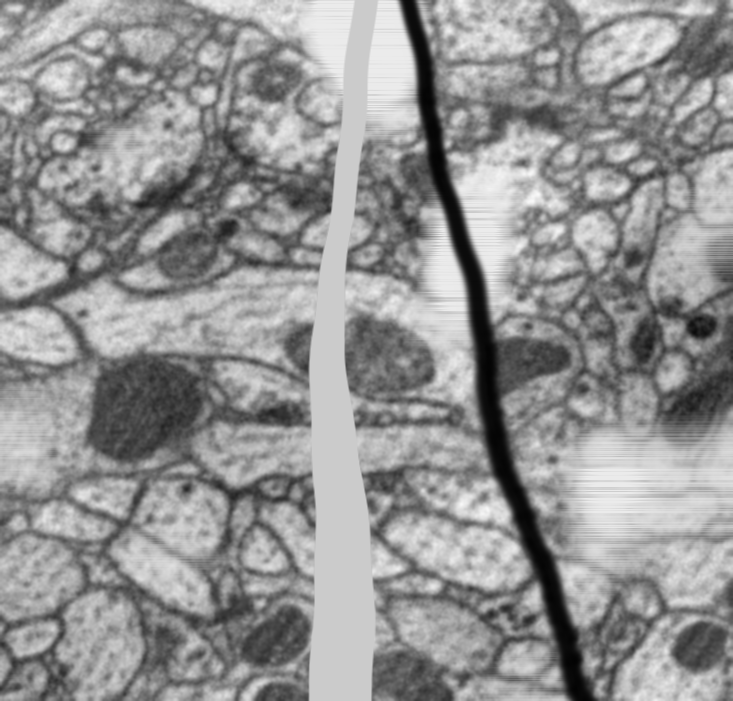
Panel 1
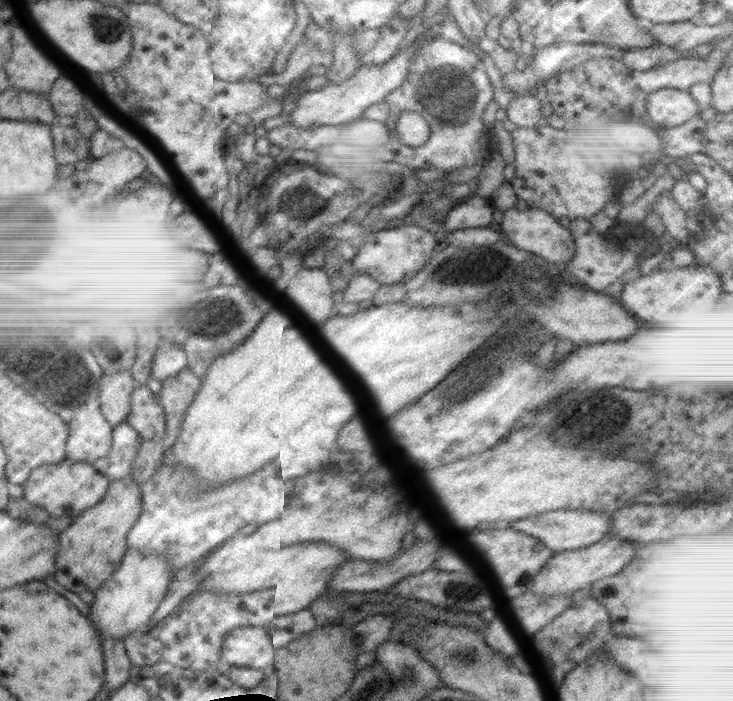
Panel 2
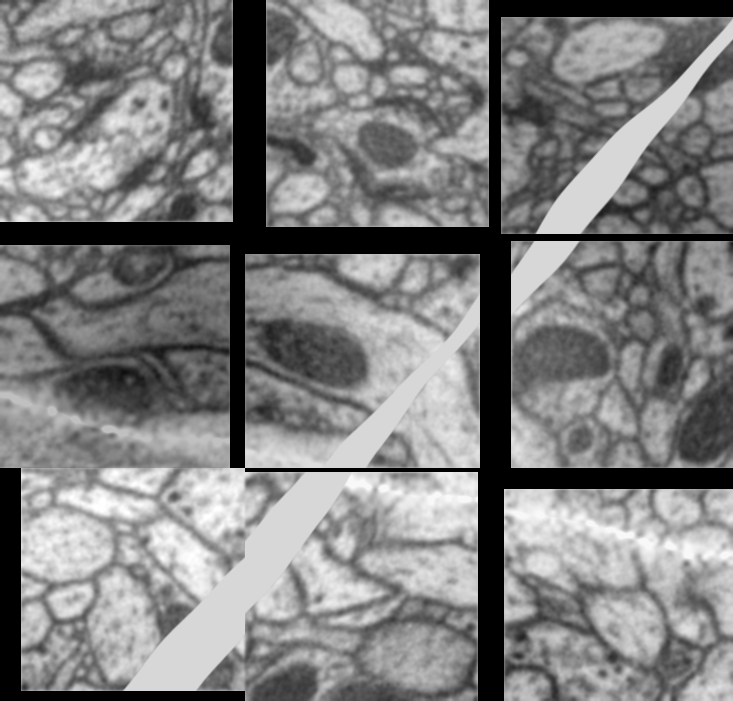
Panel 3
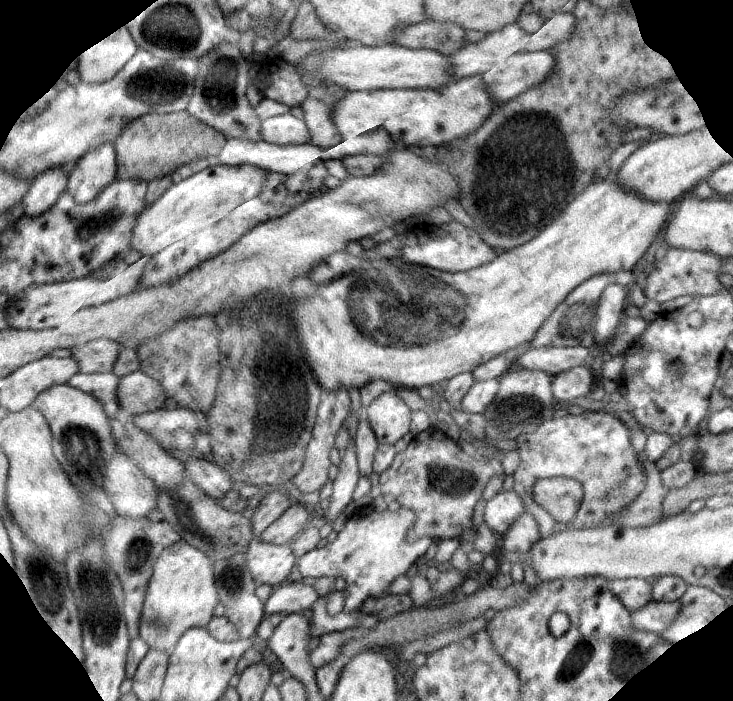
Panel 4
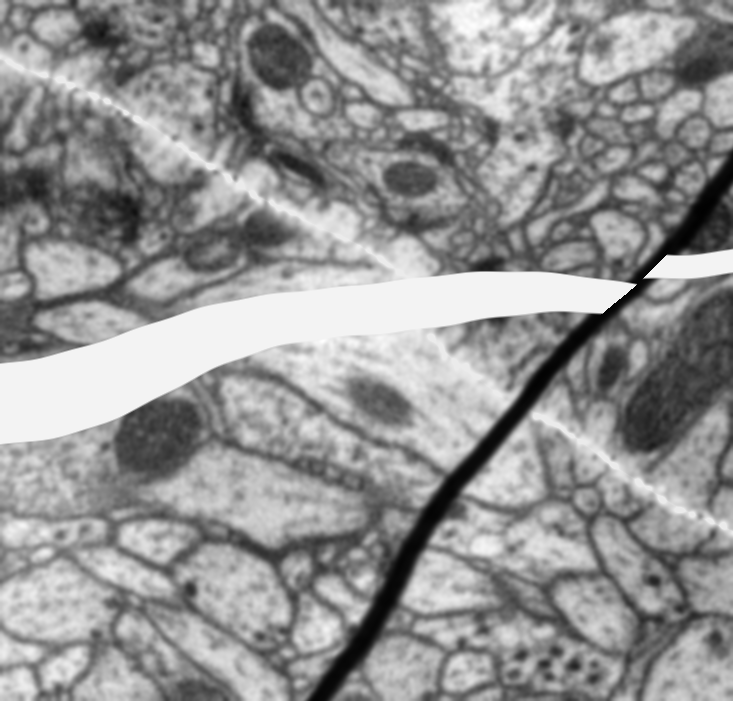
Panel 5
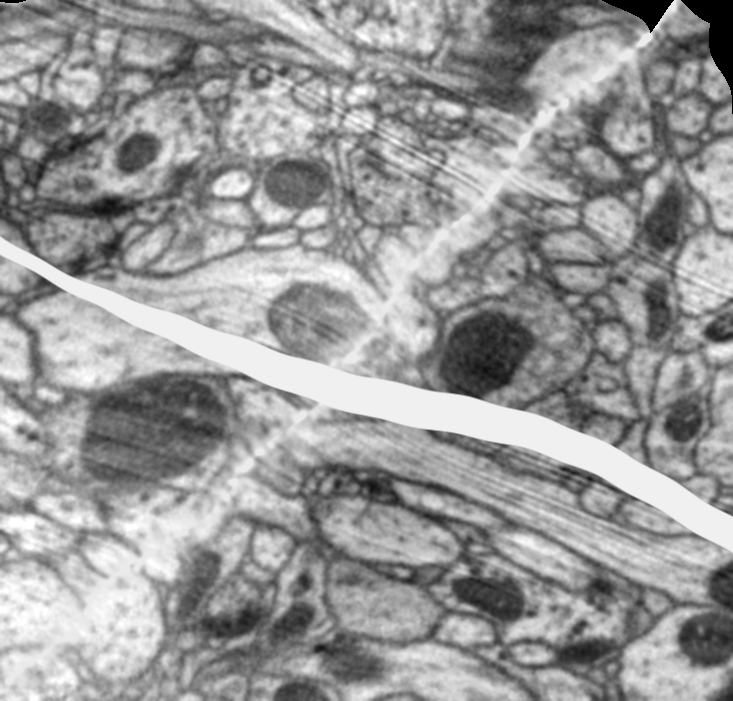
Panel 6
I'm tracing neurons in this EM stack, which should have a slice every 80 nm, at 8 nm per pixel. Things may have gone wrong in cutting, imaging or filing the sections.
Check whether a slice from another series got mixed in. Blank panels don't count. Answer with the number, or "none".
none

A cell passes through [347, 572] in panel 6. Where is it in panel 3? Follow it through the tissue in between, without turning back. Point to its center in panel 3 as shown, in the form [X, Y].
[434, 661]

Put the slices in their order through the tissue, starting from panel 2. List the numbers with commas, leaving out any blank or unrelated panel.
2, 5, 3, 1, 4, 6

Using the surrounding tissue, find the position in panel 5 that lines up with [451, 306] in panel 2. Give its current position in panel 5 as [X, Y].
[294, 269]

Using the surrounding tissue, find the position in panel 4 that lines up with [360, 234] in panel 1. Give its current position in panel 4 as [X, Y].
[469, 402]

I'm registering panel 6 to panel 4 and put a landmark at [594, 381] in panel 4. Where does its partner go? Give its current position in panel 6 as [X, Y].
[217, 176]

